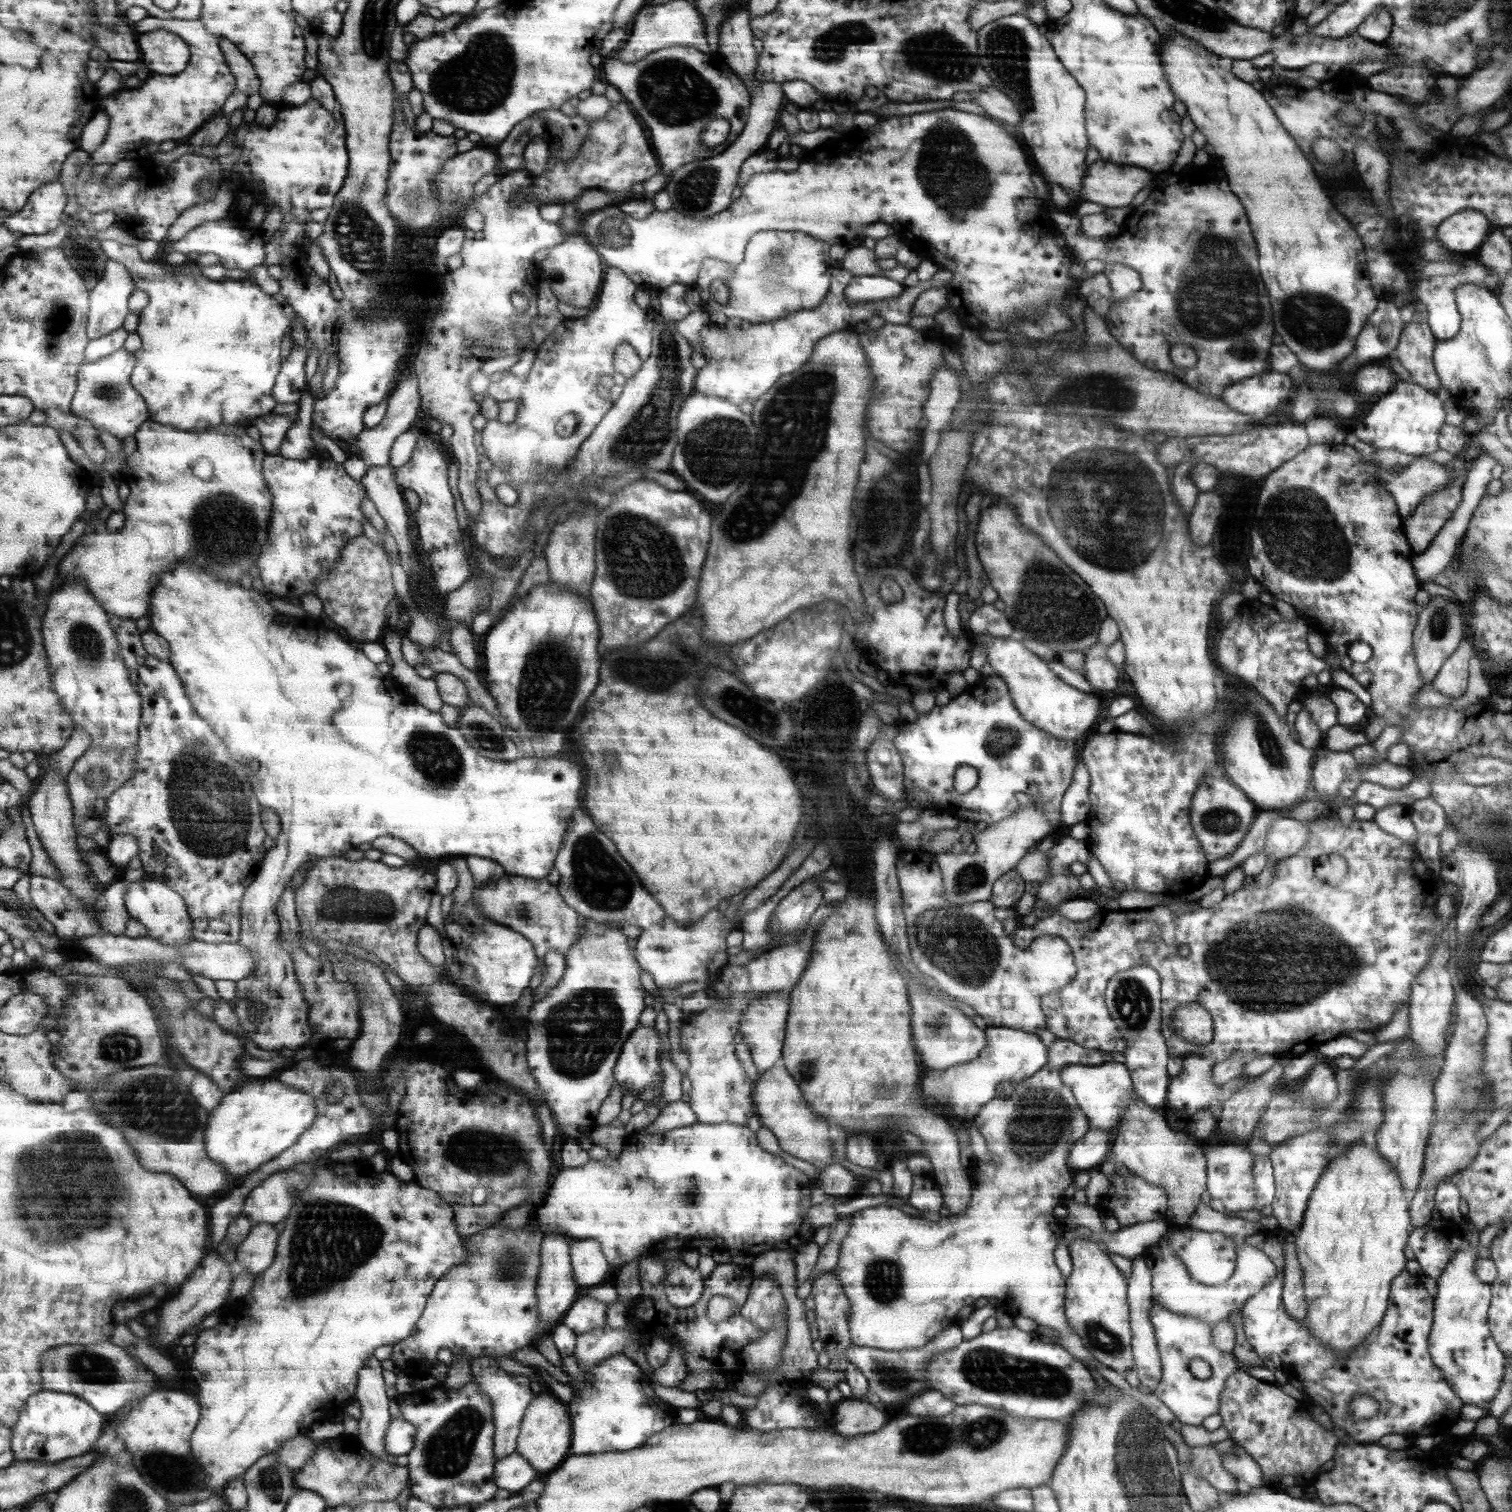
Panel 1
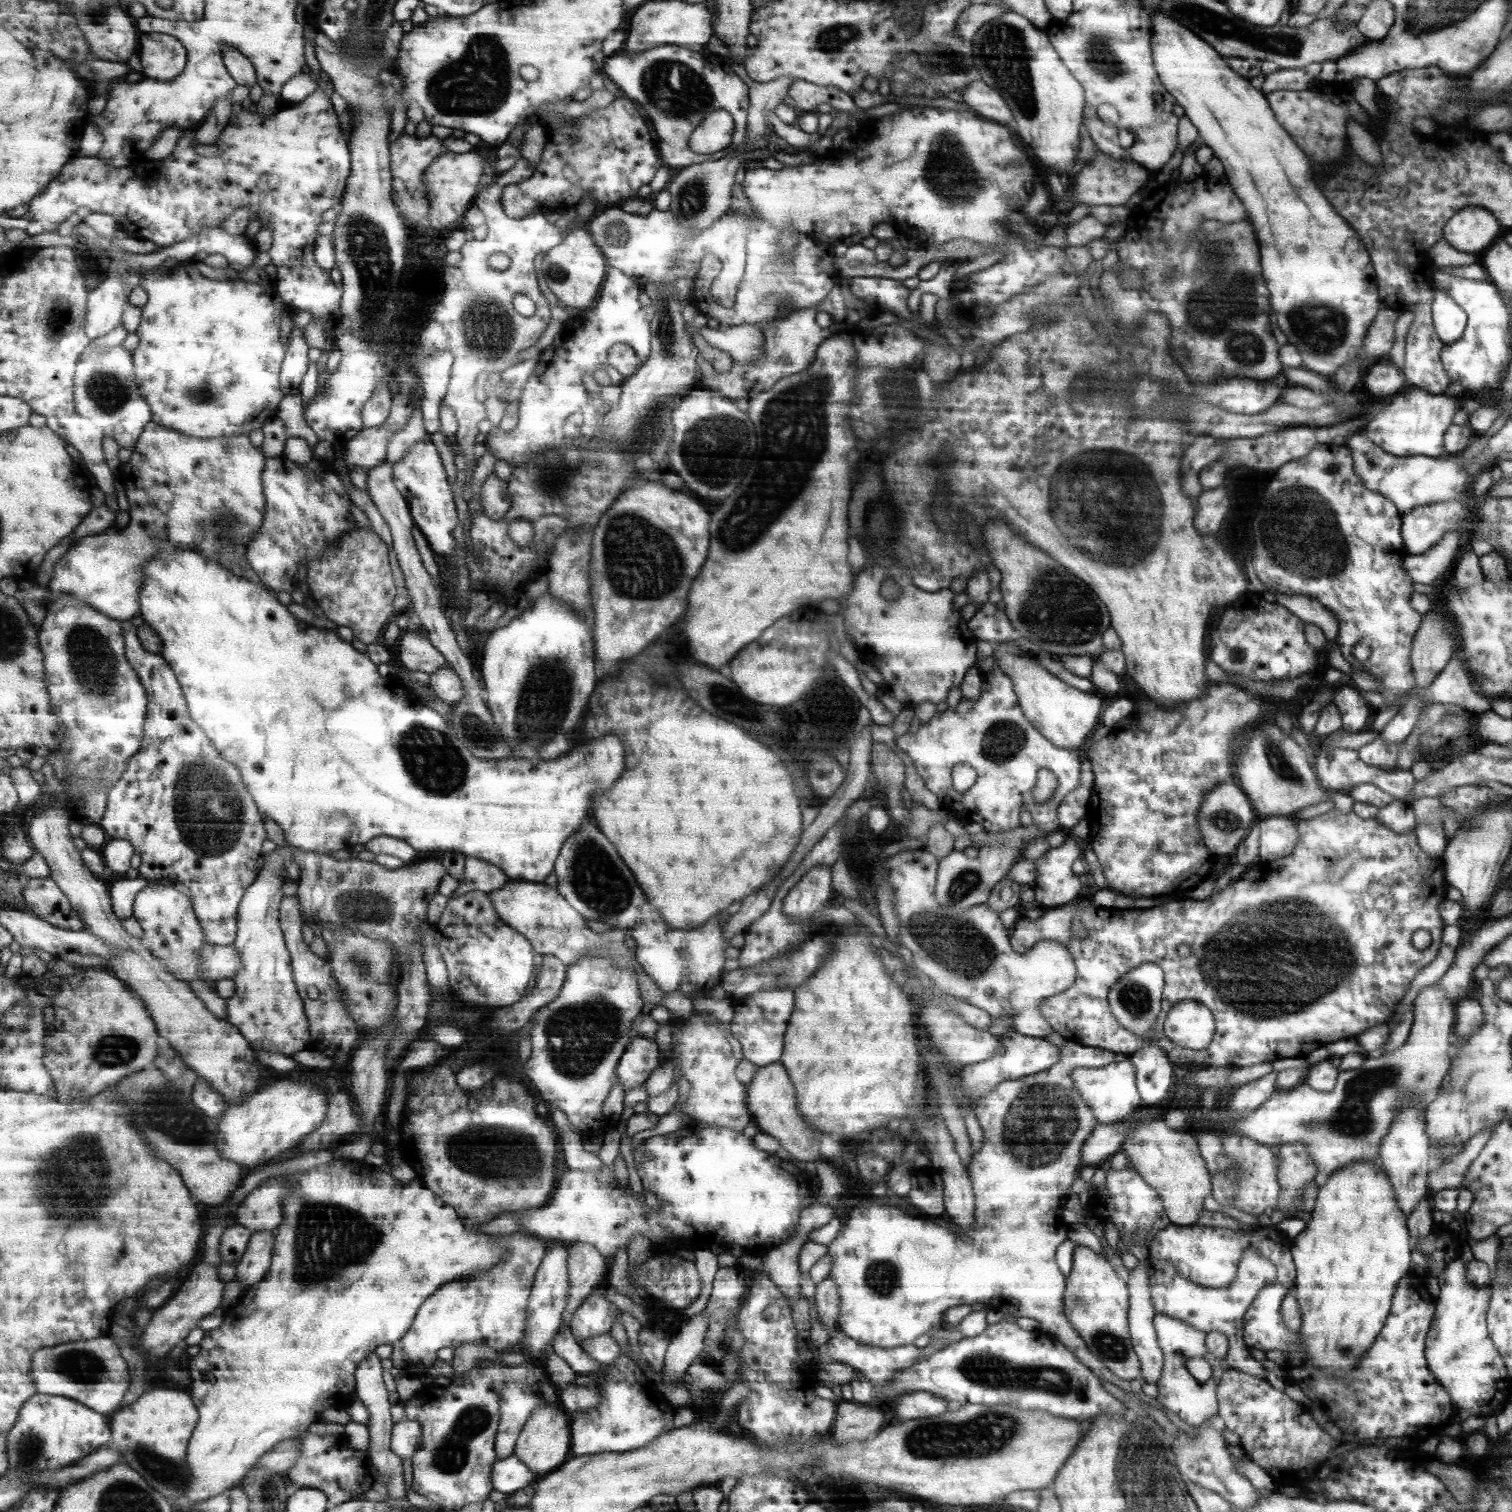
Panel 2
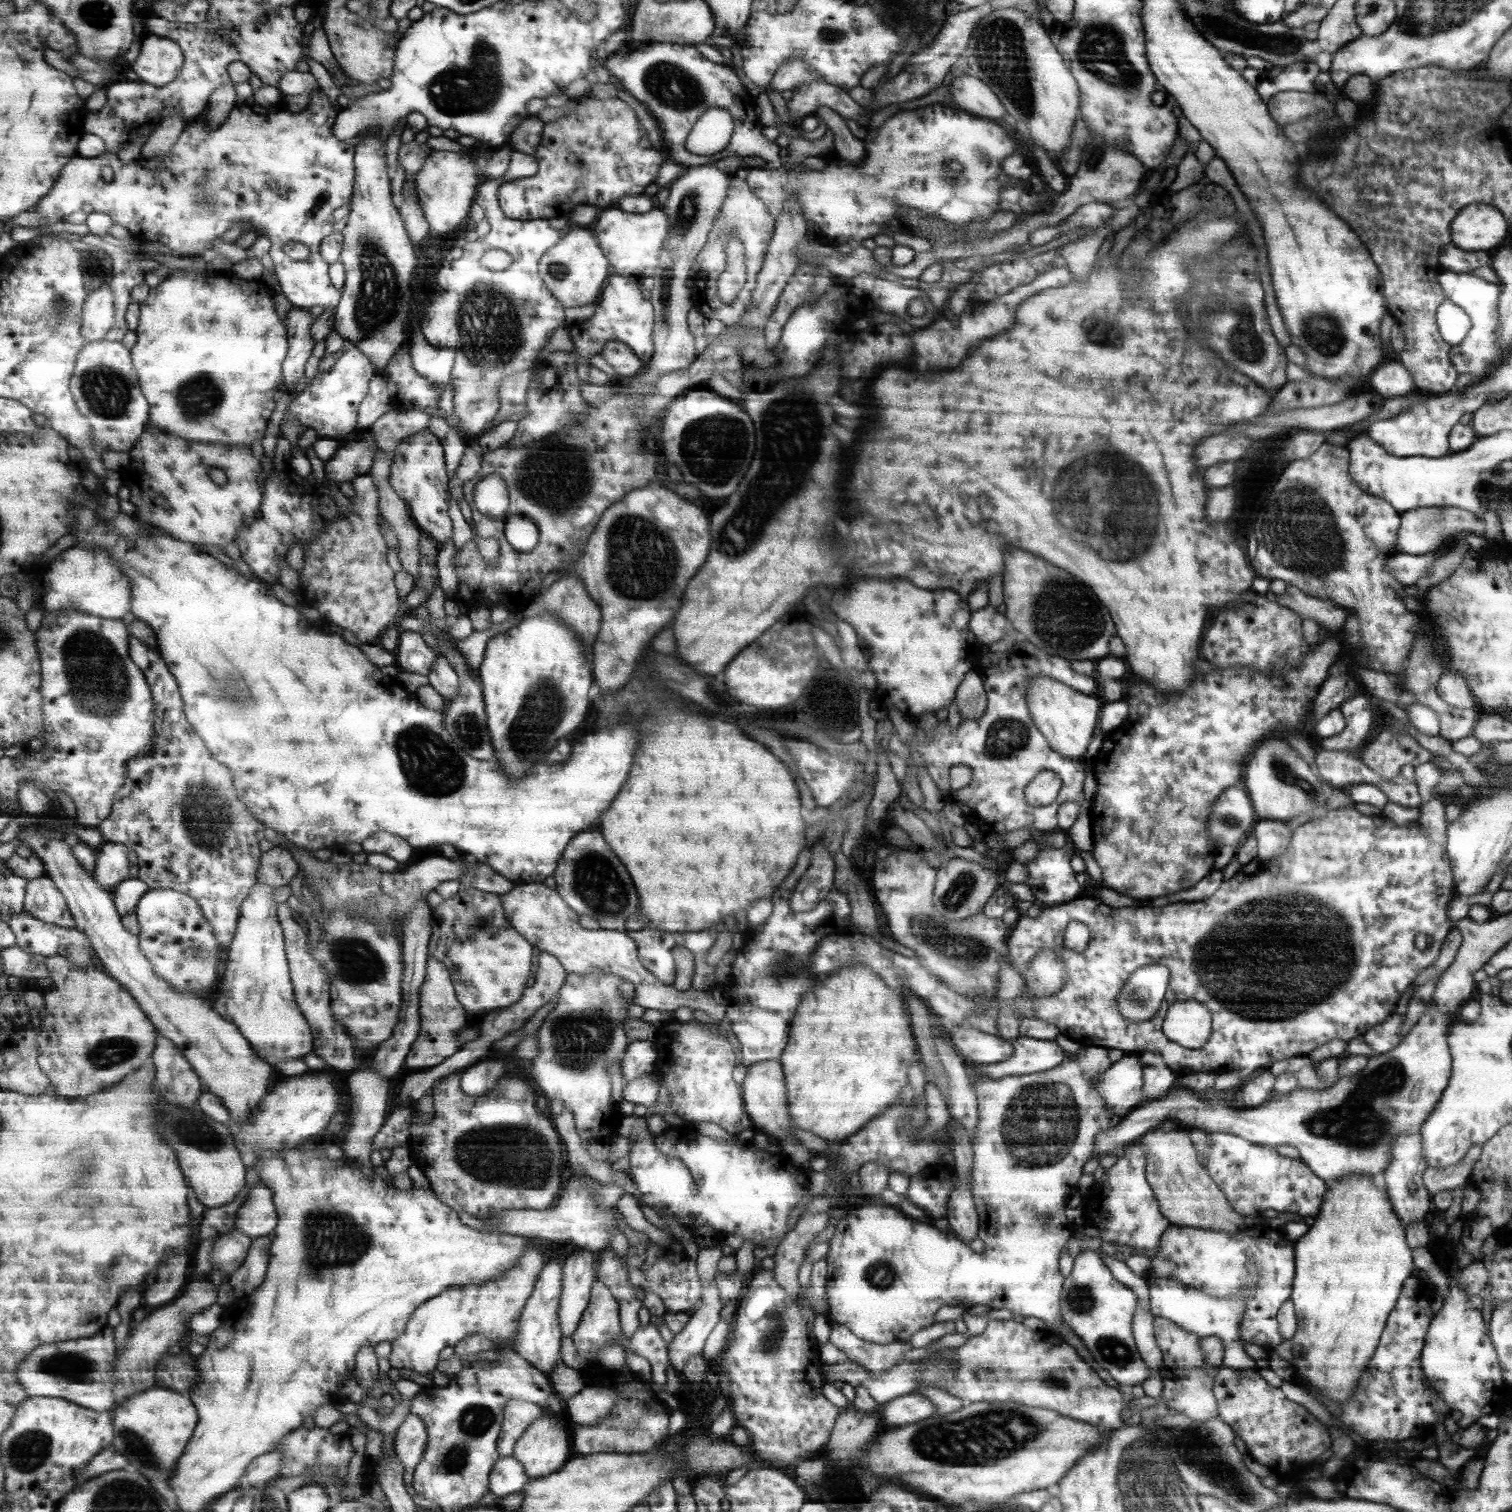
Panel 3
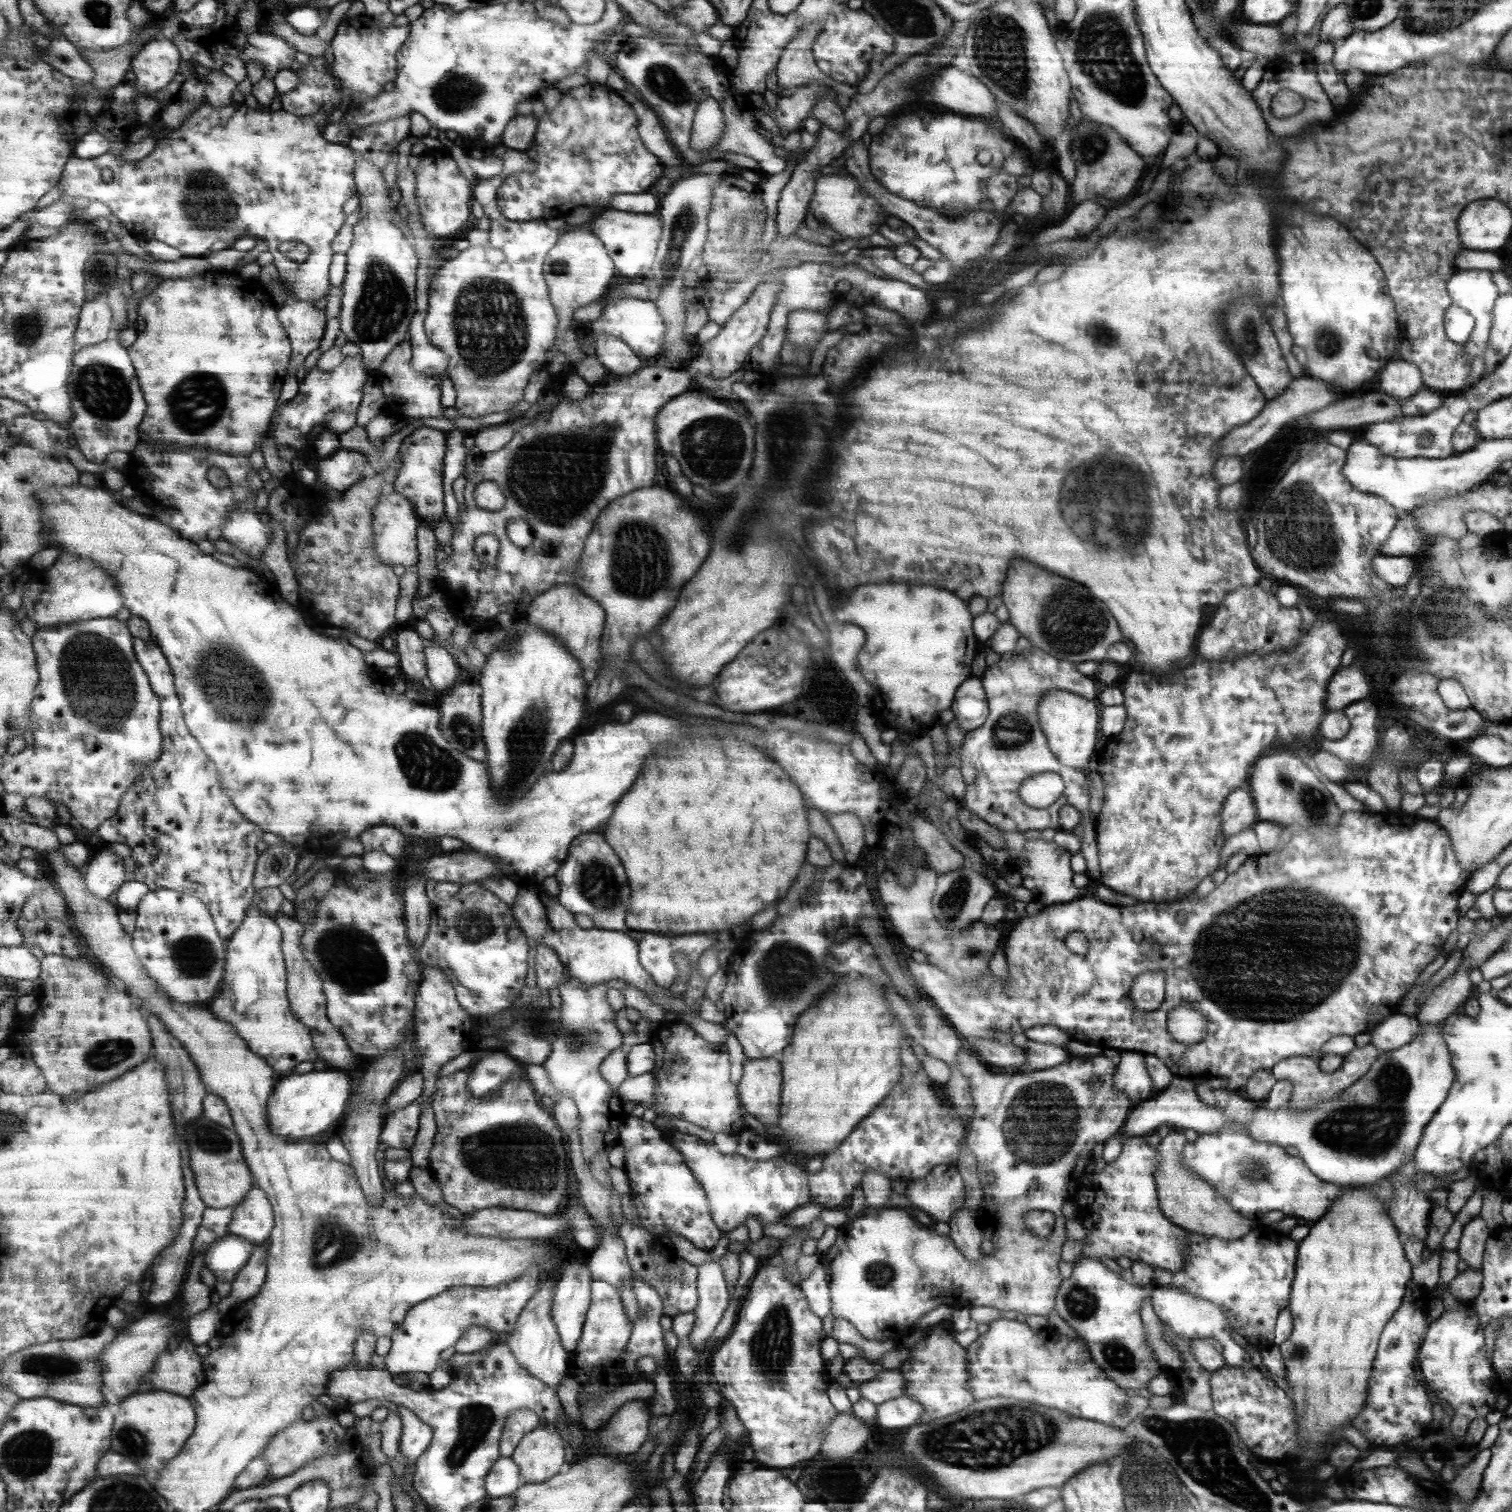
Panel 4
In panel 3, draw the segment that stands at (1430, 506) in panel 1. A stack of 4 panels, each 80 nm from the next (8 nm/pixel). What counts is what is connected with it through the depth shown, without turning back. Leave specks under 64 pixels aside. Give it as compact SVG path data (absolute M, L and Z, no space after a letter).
M1419 507L1400 513L1400 528L1395 542L1395 555L1411 554L1413 556L1434 552L1443 546L1450 536L1458 532L1466 532L1470 536L1482 536L1484 522L1468 511L1457 507Z

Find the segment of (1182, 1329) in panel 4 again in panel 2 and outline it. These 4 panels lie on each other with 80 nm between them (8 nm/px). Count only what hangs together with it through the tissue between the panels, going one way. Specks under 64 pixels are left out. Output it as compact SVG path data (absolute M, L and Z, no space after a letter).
M1249 1247L1240 1258L1237 1274L1232 1278L1231 1284L1217 1288L1205 1288L1189 1282L1189 1279L1183 1278L1176 1267L1167 1261L1148 1259L1146 1263L1150 1269L1150 1277L1145 1288L1150 1292L1154 1313L1169 1315L1206 1333L1222 1332L1228 1338L1228 1353L1224 1356L1228 1368L1265 1379L1266 1370L1259 1361L1251 1357L1249 1348L1242 1338L1242 1329L1243 1316L1252 1305L1256 1294L1276 1280L1276 1266L1272 1262L1254 1247Z

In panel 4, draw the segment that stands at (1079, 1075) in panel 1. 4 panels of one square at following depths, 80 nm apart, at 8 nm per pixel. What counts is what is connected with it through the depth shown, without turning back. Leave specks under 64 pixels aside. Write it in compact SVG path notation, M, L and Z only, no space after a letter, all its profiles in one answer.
M1121 1051L1120 1060L1113 1081L1116 1082L1117 1093L1129 1099L1129 1105L1137 1106L1142 1101L1153 1098L1153 1084L1148 1074L1143 1053Z

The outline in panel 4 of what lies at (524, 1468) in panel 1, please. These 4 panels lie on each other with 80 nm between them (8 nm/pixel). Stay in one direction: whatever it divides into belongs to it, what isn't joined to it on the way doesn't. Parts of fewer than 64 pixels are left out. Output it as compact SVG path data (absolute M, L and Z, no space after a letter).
M501 1457L493 1465L492 1472L487 1477L488 1496L491 1499L511 1496L526 1482L526 1478L521 1474L520 1466L513 1457Z

